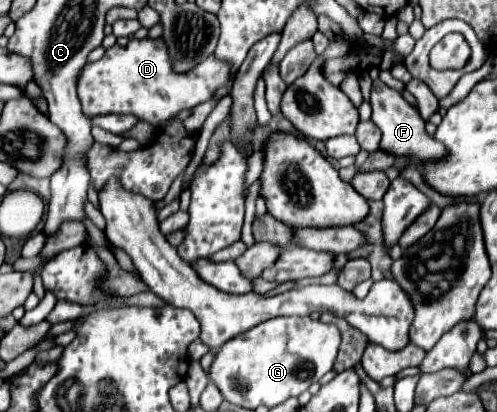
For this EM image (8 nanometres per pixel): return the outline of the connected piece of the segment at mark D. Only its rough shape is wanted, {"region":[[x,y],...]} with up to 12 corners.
{"region":[[158,40],[114,44],[76,92],[88,118],[156,126],[208,102],[230,64],[176,74]]}

